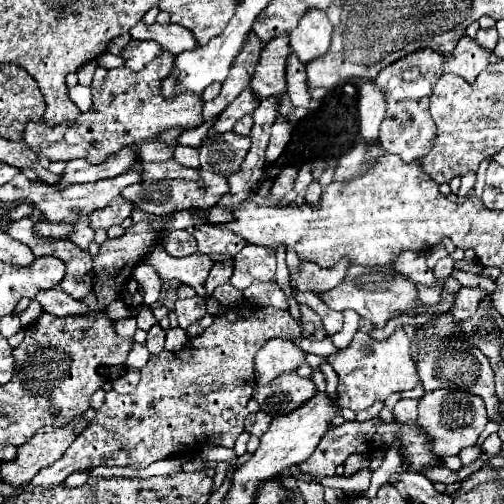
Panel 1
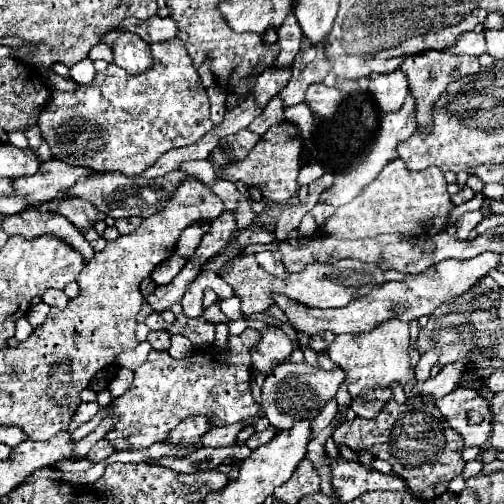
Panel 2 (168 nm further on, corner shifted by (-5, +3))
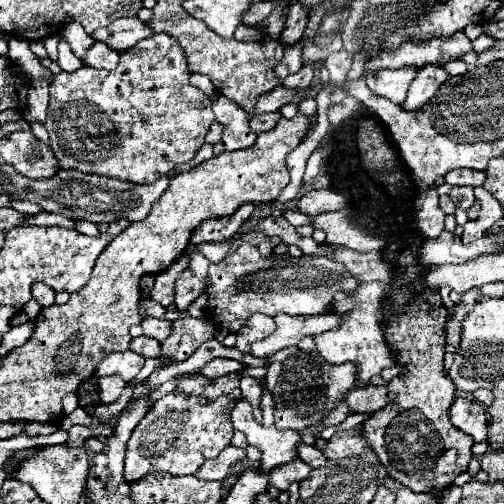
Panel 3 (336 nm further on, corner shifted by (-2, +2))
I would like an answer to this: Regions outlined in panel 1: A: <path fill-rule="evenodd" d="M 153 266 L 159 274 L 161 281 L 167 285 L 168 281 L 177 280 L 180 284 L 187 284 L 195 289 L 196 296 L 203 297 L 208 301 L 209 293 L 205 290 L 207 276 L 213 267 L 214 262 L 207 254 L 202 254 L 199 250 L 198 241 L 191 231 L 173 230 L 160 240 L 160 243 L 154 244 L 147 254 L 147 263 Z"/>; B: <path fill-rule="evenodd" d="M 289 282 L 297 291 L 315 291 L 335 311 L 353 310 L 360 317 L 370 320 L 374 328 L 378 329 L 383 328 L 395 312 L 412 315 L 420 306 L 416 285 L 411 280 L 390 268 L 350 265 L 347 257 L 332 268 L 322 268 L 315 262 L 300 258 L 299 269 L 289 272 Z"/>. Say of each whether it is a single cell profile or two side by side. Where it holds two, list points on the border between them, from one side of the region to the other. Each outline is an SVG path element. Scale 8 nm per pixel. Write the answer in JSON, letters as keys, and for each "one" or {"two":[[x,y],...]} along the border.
{"A":{"two":[[160,242],[174,257],[185,257],[199,250]]},"B":{"two":[[350,265],[342,278],[333,287],[324,291],[315,291]]}}

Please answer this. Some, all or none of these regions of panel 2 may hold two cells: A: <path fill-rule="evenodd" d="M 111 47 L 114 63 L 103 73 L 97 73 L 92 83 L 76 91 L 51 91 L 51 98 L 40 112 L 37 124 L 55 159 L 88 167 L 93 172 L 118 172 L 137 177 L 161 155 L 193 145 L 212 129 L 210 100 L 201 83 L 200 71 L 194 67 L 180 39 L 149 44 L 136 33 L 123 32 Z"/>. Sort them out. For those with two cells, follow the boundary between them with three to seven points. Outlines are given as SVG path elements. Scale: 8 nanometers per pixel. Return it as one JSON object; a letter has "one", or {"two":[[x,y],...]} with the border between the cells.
{"A":{"two":[[151,44],[152,64],[141,73],[133,74],[127,72],[121,66],[114,63]]}}

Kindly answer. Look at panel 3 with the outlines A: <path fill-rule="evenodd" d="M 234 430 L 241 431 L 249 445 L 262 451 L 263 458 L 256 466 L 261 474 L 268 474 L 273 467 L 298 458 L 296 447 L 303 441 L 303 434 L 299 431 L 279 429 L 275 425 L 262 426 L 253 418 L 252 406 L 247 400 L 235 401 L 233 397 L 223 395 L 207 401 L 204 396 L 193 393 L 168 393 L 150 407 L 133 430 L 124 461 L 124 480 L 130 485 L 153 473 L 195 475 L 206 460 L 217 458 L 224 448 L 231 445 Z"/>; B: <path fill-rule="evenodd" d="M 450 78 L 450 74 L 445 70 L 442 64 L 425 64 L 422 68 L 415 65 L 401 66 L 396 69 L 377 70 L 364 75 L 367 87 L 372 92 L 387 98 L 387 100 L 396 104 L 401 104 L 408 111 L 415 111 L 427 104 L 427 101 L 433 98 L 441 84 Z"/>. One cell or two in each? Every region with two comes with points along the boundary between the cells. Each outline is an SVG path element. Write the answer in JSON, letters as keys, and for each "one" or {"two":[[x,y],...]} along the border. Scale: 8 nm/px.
{"A":{"two":[[238,401],[231,413],[231,422],[234,429]]},"B":{"two":[[419,68],[408,85],[403,104]]}}

